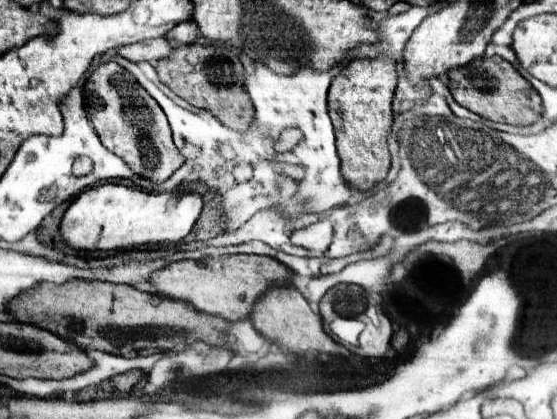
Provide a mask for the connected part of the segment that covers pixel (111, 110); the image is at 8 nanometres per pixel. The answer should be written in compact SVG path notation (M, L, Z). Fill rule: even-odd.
M115 61L99 65L89 79L83 85L83 101L87 115L93 121L93 127L101 139L101 143L121 157L135 175L149 179L153 183L163 183L169 179L185 161L185 157L179 153L171 139L171 129L167 123L167 117L163 109L157 105L157 101L137 83L135 77L131 77L131 87L119 79L119 91L115 91L115 75L123 75L123 67L119 67Z

